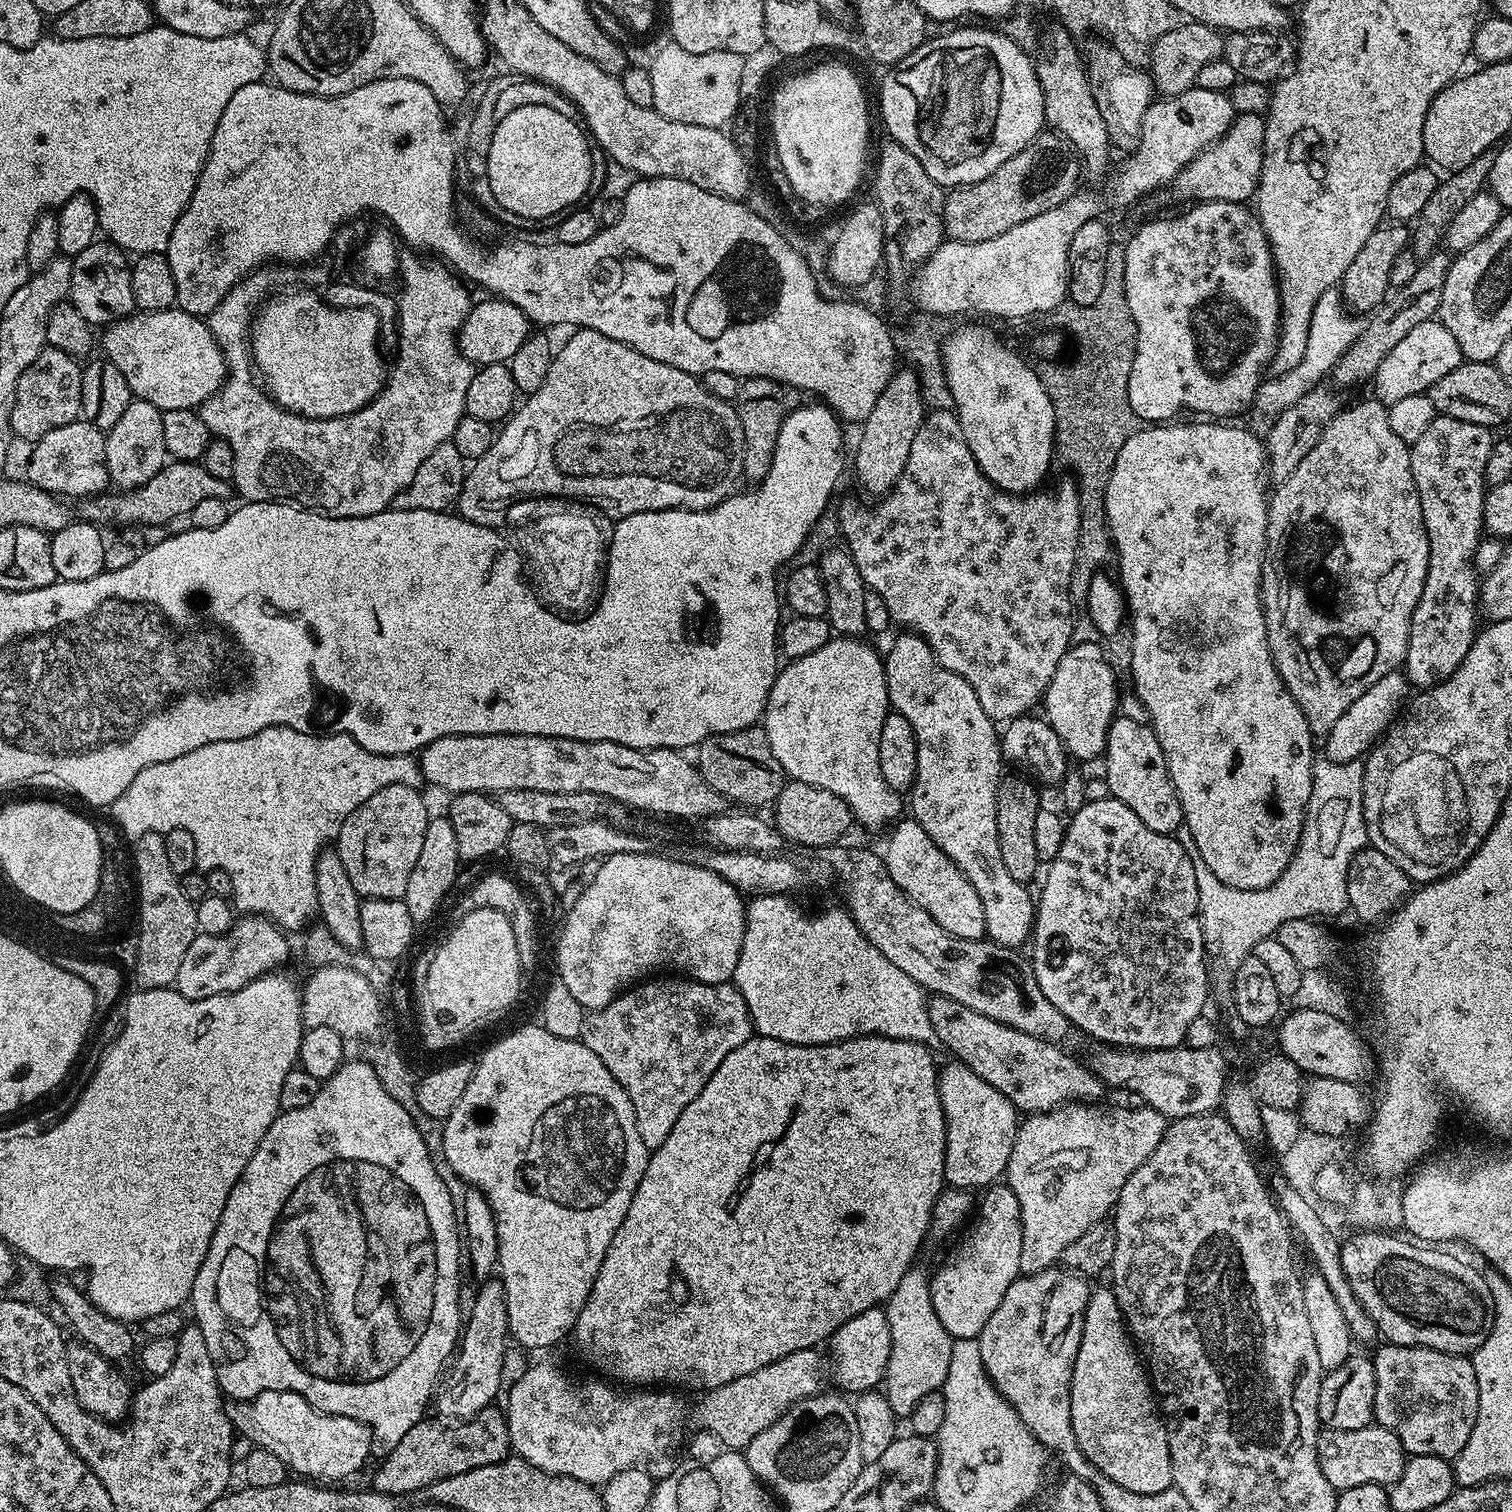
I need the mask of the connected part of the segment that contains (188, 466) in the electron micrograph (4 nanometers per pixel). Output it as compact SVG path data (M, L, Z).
M168 462L160 472L154 474L149 481L139 488L125 491L120 496L99 494L85 499L80 512L85 521L105 526L111 520L120 524L168 524L179 516L195 510L199 504L207 500L220 500L227 494L230 484L227 480L214 478L214 474L206 474L204 465L199 462Z

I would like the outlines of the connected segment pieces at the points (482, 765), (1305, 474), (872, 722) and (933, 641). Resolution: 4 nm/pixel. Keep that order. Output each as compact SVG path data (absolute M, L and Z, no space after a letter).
M530 734L443 736L418 753L425 781L447 794L506 790L593 792L656 816L703 818L725 811L726 798L702 778L699 767L674 748L631 748L618 742L586 742Z
M1375 398L1369 400L1360 400L1357 404L1341 407L1340 411L1326 426L1321 440L1317 442L1312 450L1298 463L1297 468L1283 483L1273 491L1270 496L1268 507L1268 551L1266 559L1262 566L1262 578L1260 579L1260 601L1264 607L1264 621L1266 622L1266 638L1270 646L1270 654L1274 666L1278 670L1278 674L1282 678L1282 682L1286 686L1286 690L1290 690L1290 694L1294 698L1294 702L1298 702L1298 706L1302 710L1302 714L1306 714L1306 722L1310 726L1310 730L1314 734L1326 734L1338 722L1338 718L1342 718L1342 714L1346 714L1346 710L1350 706L1354 706L1354 702L1358 702L1358 698L1362 698L1362 694L1366 694L1366 690L1370 690L1370 686L1374 686L1374 682L1378 682L1378 678L1382 678L1386 674L1397 671L1403 665L1404 655L1408 649L1408 639L1410 638L1410 622L1414 610L1418 606L1418 602L1422 598L1422 590L1426 586L1426 574L1428 573L1428 555L1430 554L1430 546L1428 545L1428 535L1426 534L1426 526L1424 525L1424 515L1422 514L1422 502L1418 498L1418 490L1414 482L1414 474L1412 473L1412 453L1410 446L1402 438L1398 438L1398 434L1394 434L1394 429L1390 426L1390 418L1388 417L1388 405L1382 403Z
M837 635L818 646L812 654L787 661L776 673L776 681L764 707L762 727L770 742L770 750L774 750L774 758L778 758L792 780L801 780L810 786L830 790L830 794L838 794L838 798L848 803L848 809L859 823L861 820L864 824L880 824L897 815L895 812L900 808L901 797L886 786L882 766L878 766L878 738L890 705L881 653L876 653L866 641Z
M947 408L932 410L925 415L921 428L914 436L910 445L909 457L906 458L905 468L892 487L892 491L879 501L880 504L871 512L863 508L856 500L848 500L840 508L840 532L844 535L843 543L852 554L852 561L858 566L860 576L871 591L877 592L886 602L886 610L890 610L892 624L901 629L915 632L917 636L928 643L930 650L946 666L946 670L954 670L978 694L978 702L982 702L982 710L993 722L1015 720L1033 711L1032 708L1041 703L1048 683L1054 678L1054 670L1058 662L1068 652L1073 643L1072 626L1074 609L1072 606L1072 575L1078 550L1078 534L1080 533L1080 490L1075 479L1060 480L1056 488L1049 492L1037 490L1031 494L1013 494L1003 492L988 481L986 474L978 466L974 454L970 454L970 446L966 446L966 438L962 434L960 420L955 411Z

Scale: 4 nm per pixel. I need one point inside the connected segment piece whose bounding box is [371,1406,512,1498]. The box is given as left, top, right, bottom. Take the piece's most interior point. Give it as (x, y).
(428, 1452)

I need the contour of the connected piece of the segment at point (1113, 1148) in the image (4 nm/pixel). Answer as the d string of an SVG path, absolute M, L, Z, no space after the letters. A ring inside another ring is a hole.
M1069 1102L1061 1107L1053 1108L1051 1112L1031 1113L1025 1119L1028 1121L1025 1124L1023 1121L1016 1129L1016 1141L1014 1142L1014 1150L1010 1154L1006 1183L1010 1190L1014 1190L1014 1198L1018 1198L1018 1206L1020 1207L1020 1221L1022 1222L1021 1273L1041 1272L1053 1267L1063 1257L1066 1246L1070 1246L1070 1242L1074 1242L1074 1238L1082 1238L1082 1234L1086 1234L1086 1230L1090 1230L1090 1226L1105 1219L1115 1209L1116 1199L1120 1196L1122 1186L1126 1186L1126 1178L1130 1178L1130 1174L1134 1174L1134 1170L1138 1170L1138 1166L1142 1166L1142 1162L1146 1162L1146 1158L1150 1158L1150 1154L1154 1154L1154 1150L1158 1150L1158 1144L1162 1142L1164 1131L1168 1129L1169 1121L1166 1117L1158 1110L1147 1106L1112 1108L1109 1112L1104 1108L1096 1107L1100 1106L1089 1106L1084 1102Z

